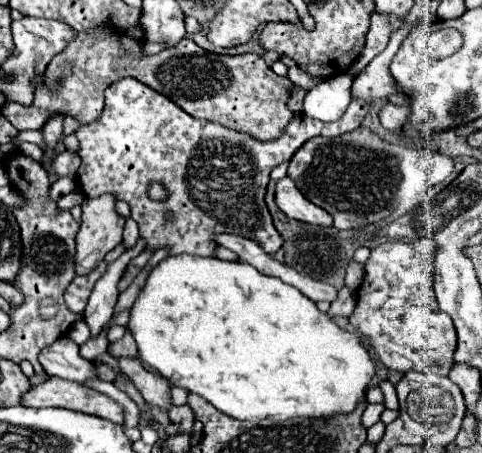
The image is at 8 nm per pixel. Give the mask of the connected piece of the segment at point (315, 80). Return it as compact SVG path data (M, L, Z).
M290 67L290 69L288 69L288 77L290 77L298 87L304 87L304 89L312 89L312 87L316 87L318 83L326 81L324 77L312 77L310 73L304 73L300 67Z

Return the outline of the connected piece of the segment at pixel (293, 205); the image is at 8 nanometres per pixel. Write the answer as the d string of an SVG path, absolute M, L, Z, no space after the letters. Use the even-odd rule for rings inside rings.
M282 177L276 183L274 201L276 201L278 209L282 209L290 219L304 221L304 223L310 223L310 225L324 225L324 227L332 225L332 217L324 209L310 203L296 189L296 185L294 185L294 181L290 177Z

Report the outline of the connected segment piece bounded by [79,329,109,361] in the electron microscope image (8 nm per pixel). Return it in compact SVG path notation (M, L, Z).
M103 329L95 339L89 339L80 346L80 355L88 361L94 361L99 355L107 351L109 342L107 333Z

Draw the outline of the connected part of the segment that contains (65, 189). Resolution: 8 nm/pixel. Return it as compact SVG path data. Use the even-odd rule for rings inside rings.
M72 177L58 179L56 183L52 183L52 185L50 185L48 199L52 199L52 201L56 201L56 203L58 203L62 197L66 197L68 193L72 193L72 191L74 191L74 187L76 187L76 179L72 179Z

